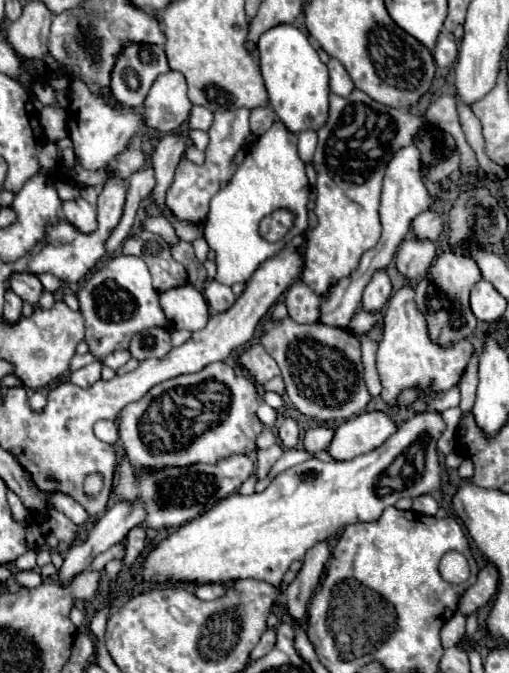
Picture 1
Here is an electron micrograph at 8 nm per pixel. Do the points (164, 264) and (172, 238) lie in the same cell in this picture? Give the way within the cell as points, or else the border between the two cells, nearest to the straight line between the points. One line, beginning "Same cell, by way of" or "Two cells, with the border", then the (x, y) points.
Two cells, with the border (142, 229), (160, 234), (162, 239), (171, 246)

